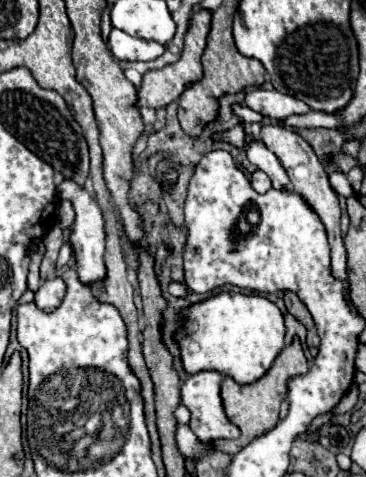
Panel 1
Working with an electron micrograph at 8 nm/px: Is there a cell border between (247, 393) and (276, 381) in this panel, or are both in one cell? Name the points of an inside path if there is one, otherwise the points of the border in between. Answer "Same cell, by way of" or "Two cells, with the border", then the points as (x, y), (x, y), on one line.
Same cell, by way of (260, 388)

